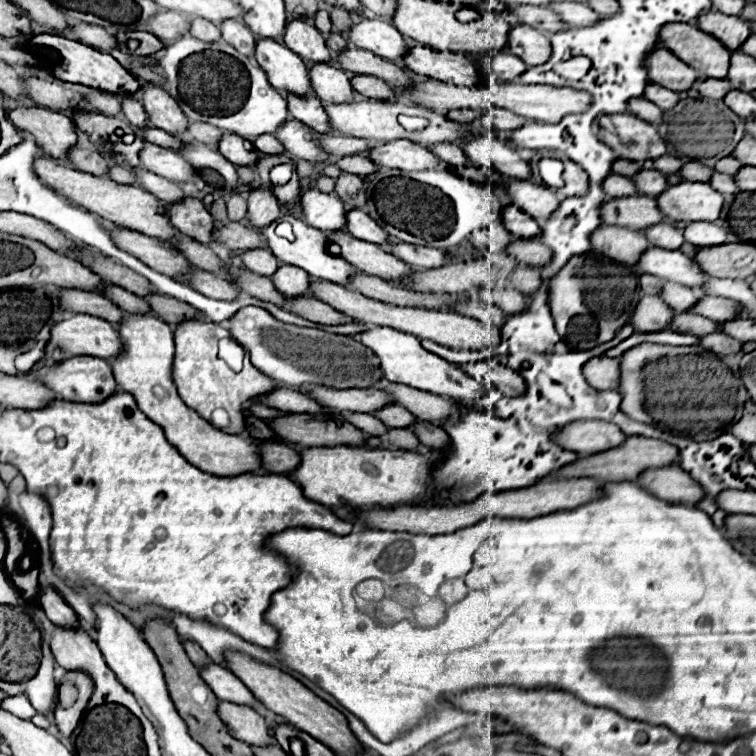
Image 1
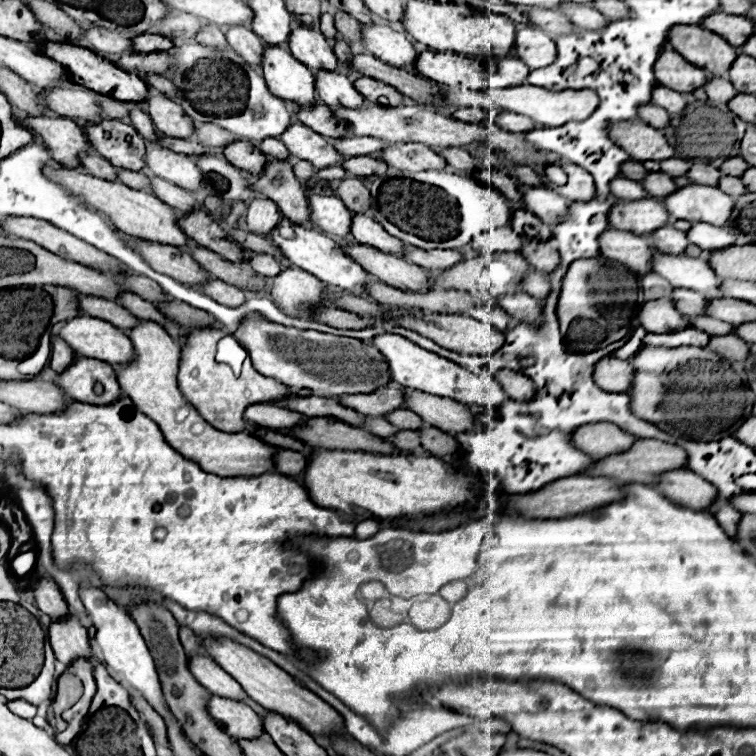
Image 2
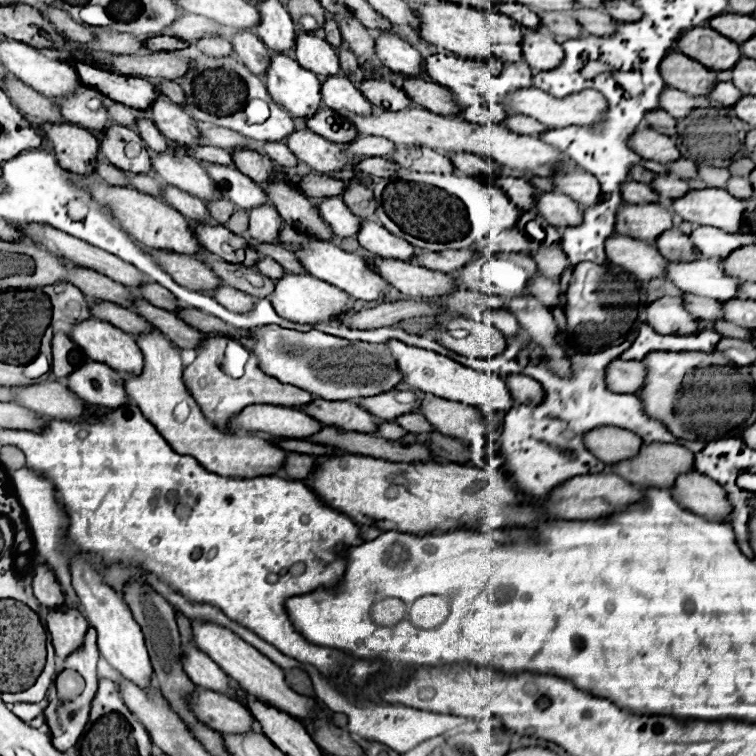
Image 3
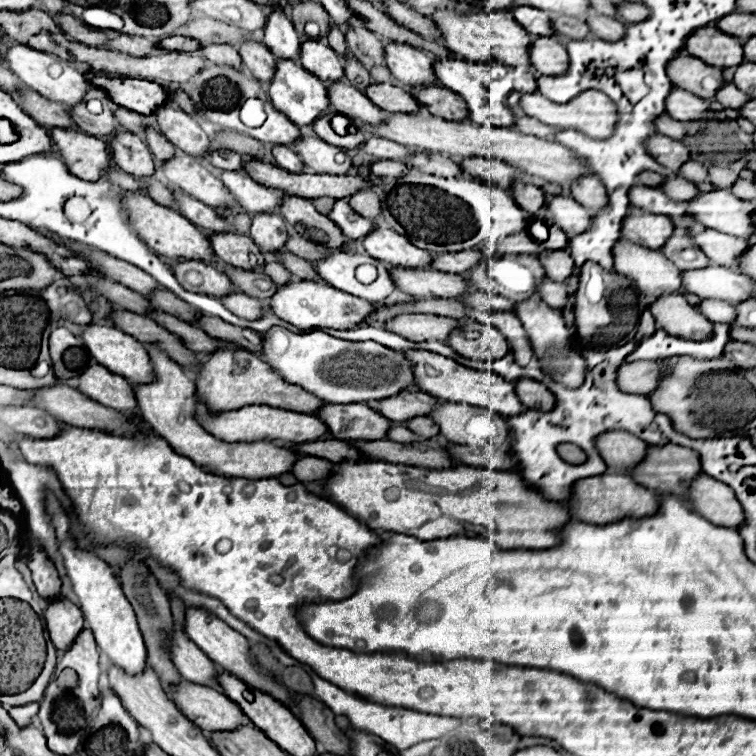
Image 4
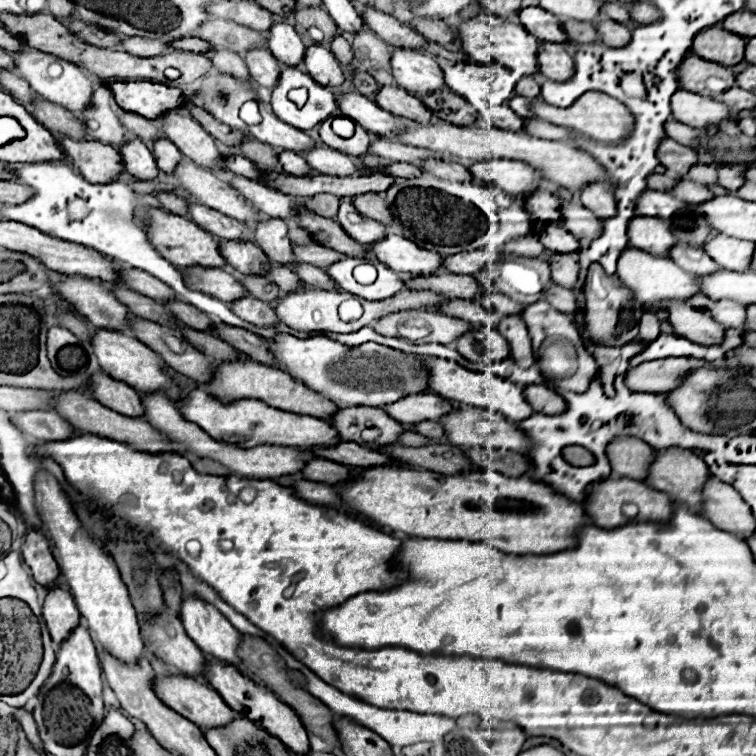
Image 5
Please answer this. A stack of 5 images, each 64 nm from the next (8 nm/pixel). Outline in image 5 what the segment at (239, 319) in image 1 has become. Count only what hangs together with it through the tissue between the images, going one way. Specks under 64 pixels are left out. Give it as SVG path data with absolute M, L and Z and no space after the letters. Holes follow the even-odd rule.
M276 334L270 348L276 358L276 368L282 368L298 382L310 386L310 390L340 406L384 406L386 402L396 402L406 394L420 394L428 390L426 366L420 356L416 358L376 342L346 346L324 334L310 336L306 340L290 334Z

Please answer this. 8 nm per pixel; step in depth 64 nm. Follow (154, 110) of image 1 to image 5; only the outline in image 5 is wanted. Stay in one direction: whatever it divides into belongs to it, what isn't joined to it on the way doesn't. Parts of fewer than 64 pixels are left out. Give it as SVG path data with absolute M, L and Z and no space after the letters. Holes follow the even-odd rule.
M170 110L162 114L162 132L164 136L178 146L182 154L208 168L222 168L218 164L220 152L214 144L214 138L204 132L204 128L186 112Z

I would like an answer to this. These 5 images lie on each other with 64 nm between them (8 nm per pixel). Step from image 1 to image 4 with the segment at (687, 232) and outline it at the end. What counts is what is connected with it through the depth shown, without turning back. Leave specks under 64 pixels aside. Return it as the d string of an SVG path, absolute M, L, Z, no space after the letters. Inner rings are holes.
M706 228L694 236L698 248L708 256L710 262L718 262L724 266L734 266L736 256L748 248L744 238L736 238L730 234L722 234L718 230Z

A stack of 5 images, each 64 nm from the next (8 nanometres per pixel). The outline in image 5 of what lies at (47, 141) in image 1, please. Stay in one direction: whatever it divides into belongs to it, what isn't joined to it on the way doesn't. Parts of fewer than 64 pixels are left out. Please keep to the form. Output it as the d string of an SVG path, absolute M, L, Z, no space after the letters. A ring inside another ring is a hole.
M62 136L58 144L88 182L112 182L124 170L122 156L110 144L98 140L72 140L68 136Z

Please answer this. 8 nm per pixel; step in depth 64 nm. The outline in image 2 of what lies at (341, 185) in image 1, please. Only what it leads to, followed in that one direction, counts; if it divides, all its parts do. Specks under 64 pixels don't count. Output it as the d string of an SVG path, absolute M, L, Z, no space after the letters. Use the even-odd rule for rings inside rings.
M348 176L340 180L336 194L352 212L366 212L370 208L370 190L356 176Z

